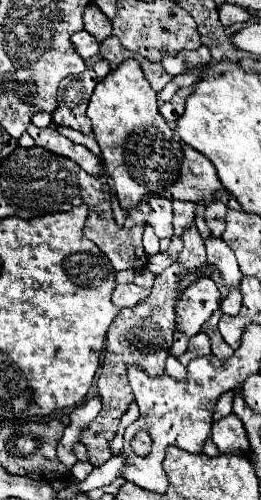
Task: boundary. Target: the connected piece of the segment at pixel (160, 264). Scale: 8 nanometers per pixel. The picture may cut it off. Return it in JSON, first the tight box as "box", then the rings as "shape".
{"box":[146,239,182,275],"shape":[[[172,239],[172,245],[168,251],[162,251],[162,253],[156,253],[148,259],[146,267],[154,273],[154,275],[160,275],[168,265],[172,265],[176,259],[178,259],[178,247],[182,249],[182,241],[180,239]]]}

